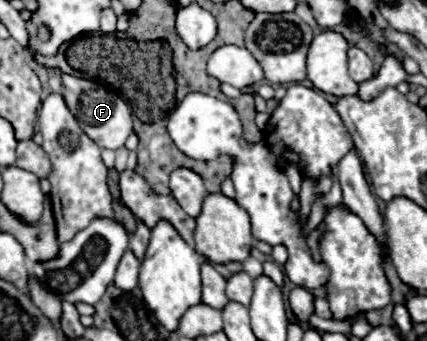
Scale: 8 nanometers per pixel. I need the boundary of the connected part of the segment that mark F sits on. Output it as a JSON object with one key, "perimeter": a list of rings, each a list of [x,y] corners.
{"perimeter":[[[55,70],[61,78],[63,78],[63,98],[69,106],[69,110],[73,112],[73,116],[77,118],[79,126],[83,128],[83,132],[99,146],[99,148],[109,148],[109,150],[117,150],[125,144],[125,140],[129,138],[129,134],[133,132],[133,120],[131,120],[131,108],[129,104],[113,90],[109,90],[107,86],[93,82],[93,80],[85,80],[85,78],[75,78],[71,74],[61,74],[61,70]]]}

